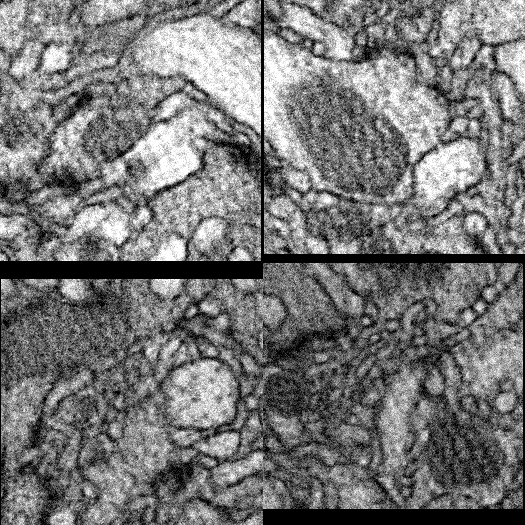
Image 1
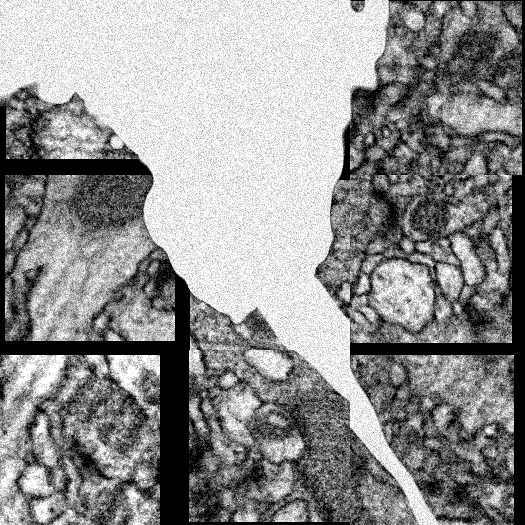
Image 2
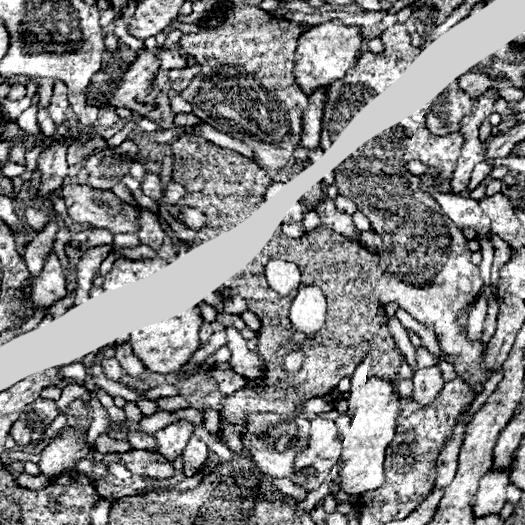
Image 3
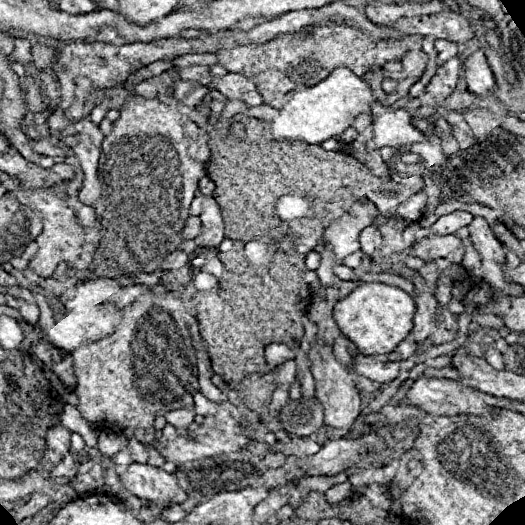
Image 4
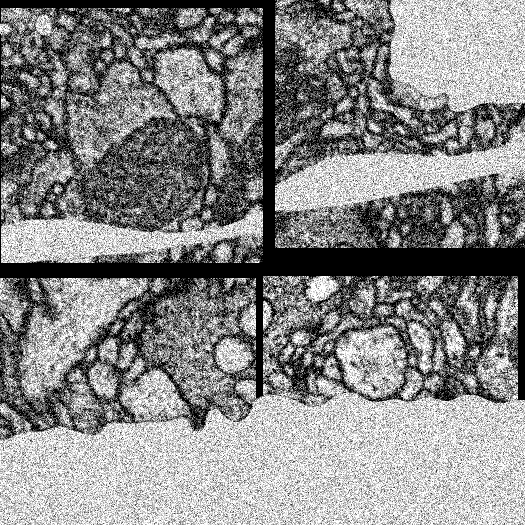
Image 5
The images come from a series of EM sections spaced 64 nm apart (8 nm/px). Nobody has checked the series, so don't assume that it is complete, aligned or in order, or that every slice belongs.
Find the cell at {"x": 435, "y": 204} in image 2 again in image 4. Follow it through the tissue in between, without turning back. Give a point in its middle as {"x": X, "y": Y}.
{"x": 337, "y": 390}

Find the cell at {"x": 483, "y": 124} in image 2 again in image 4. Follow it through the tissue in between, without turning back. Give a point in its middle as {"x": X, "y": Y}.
{"x": 221, "y": 434}

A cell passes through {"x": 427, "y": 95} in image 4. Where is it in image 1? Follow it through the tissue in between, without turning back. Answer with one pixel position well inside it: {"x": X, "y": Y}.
{"x": 8, "y": 227}

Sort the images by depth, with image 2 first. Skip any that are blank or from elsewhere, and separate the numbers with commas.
2, 1, 5, 3, 4

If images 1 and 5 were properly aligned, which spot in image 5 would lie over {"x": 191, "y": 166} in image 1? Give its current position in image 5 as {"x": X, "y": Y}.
{"x": 162, "y": 375}

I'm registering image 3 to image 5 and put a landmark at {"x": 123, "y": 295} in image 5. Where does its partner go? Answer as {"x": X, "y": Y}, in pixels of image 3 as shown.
{"x": 401, "y": 298}

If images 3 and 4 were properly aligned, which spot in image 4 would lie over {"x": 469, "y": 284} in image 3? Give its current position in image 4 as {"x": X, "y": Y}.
{"x": 138, "y": 106}

